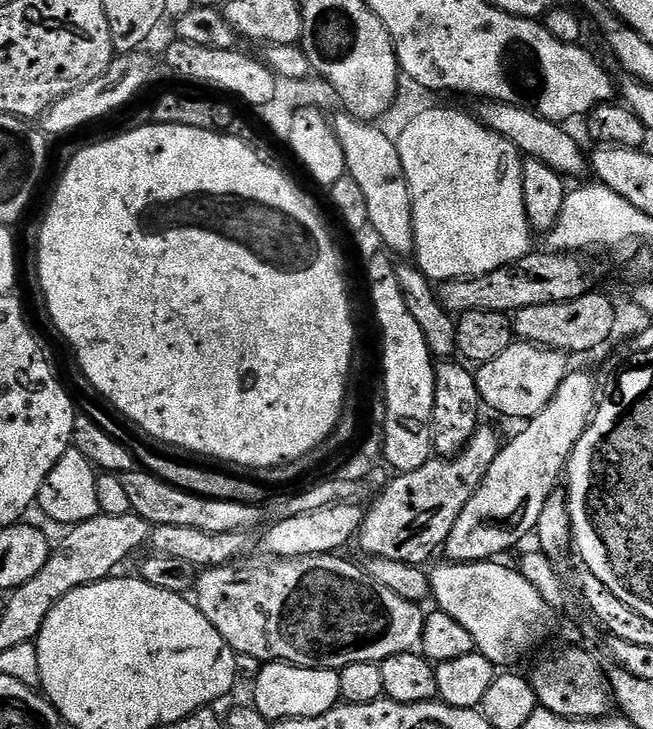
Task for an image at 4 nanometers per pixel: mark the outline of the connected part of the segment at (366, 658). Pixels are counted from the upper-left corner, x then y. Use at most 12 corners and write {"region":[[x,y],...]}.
{"region":[[340,554],[206,568],[233,652],[339,670],[419,649],[425,609]]}

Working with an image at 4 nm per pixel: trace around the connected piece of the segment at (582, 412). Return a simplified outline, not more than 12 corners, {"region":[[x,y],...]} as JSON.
{"region":[[569,371],[505,443],[442,549],[500,558],[531,537],[592,421],[598,384]]}

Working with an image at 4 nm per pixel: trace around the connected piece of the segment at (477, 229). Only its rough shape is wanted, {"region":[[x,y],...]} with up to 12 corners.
{"region":[[456,108],[396,140],[414,260],[466,280],[533,251],[522,153]]}

